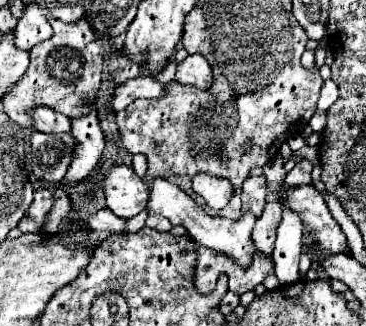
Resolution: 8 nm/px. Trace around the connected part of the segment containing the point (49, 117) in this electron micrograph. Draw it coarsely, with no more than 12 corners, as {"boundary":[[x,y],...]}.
{"boundary":[[35,107],[31,117],[41,133],[69,133],[71,119],[51,107]]}

